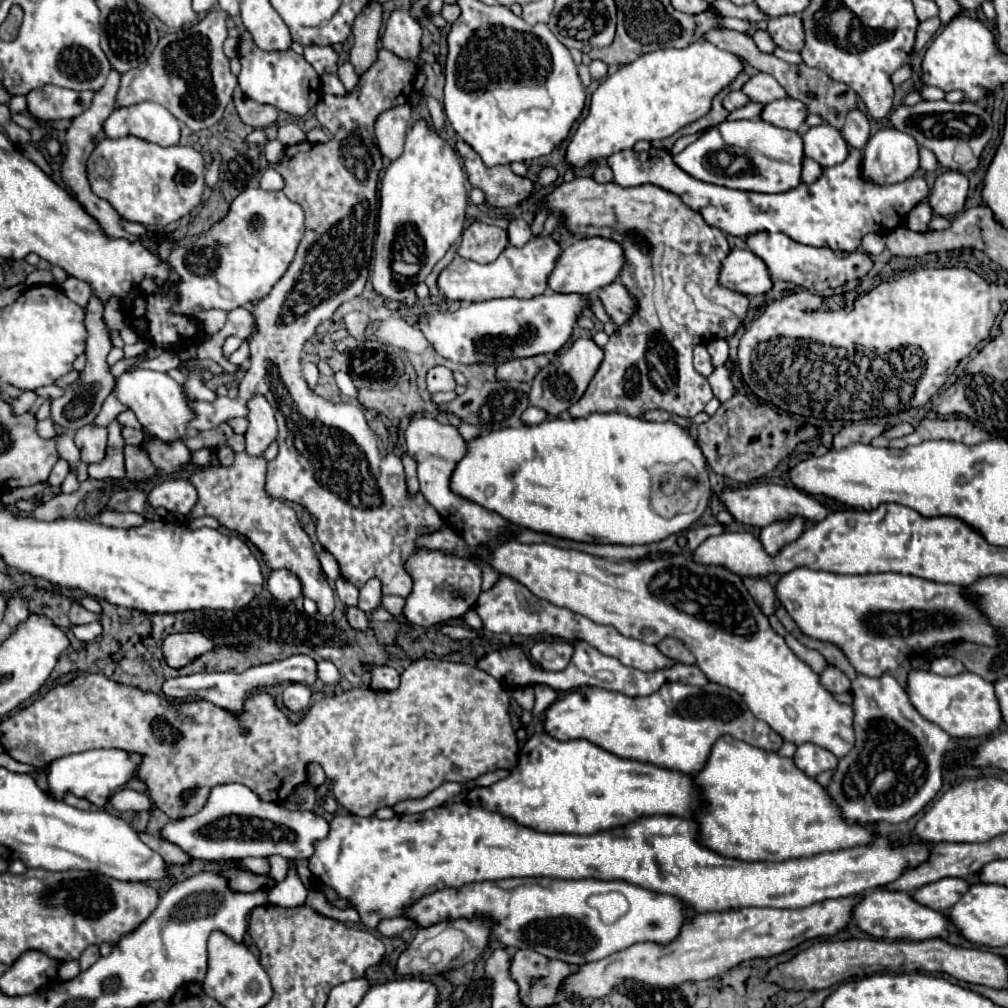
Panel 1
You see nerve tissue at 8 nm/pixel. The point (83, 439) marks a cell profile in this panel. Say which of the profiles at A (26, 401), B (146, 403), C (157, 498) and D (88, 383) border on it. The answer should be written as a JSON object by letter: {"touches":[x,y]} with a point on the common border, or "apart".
{"A":"apart","B":"apart","C":"apart","D":{"touches":[83,425]}}

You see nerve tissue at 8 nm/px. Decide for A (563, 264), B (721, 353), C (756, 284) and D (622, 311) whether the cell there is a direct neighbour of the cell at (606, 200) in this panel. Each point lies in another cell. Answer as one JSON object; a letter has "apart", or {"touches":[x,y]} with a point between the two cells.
{"A":{"touches":[613,242]},"B":{"touches":[716,338]},"C":{"touches":[725,285]},"D":{"touches":[631,298]}}

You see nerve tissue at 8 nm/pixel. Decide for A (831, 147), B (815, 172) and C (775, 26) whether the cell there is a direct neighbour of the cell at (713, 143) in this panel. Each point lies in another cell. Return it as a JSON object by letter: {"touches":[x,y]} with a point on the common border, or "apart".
{"A":{"touches":[803,144]},"B":{"touches":[801,169]},"C":"apart"}

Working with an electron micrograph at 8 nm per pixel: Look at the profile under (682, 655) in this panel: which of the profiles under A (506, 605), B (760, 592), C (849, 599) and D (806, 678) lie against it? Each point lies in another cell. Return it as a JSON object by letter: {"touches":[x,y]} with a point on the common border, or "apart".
{"A":{"touches":[666,655]},"B":"apart","C":"apart","D":{"touches":[682,643]}}

